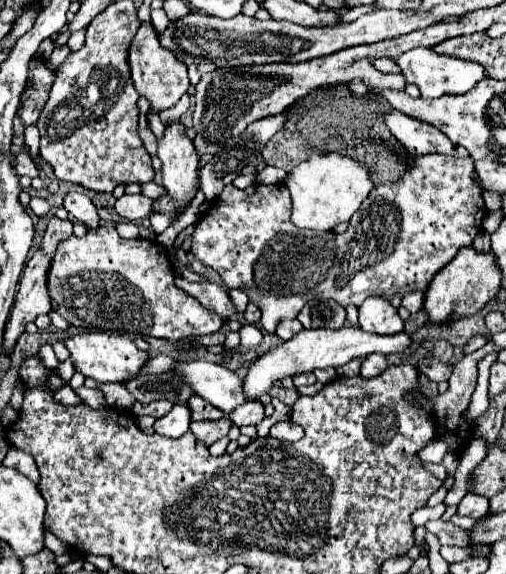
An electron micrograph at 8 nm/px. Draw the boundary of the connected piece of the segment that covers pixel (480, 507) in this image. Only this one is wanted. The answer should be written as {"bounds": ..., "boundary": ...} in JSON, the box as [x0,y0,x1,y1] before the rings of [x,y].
{"bounds":[458,493,490,519],"boundary":[[[466,493],[466,497],[458,505],[460,515],[468,515],[468,517],[474,517],[474,519],[484,517],[488,513],[488,509],[490,509],[488,499],[482,497],[482,495],[476,495],[476,493]]]}

